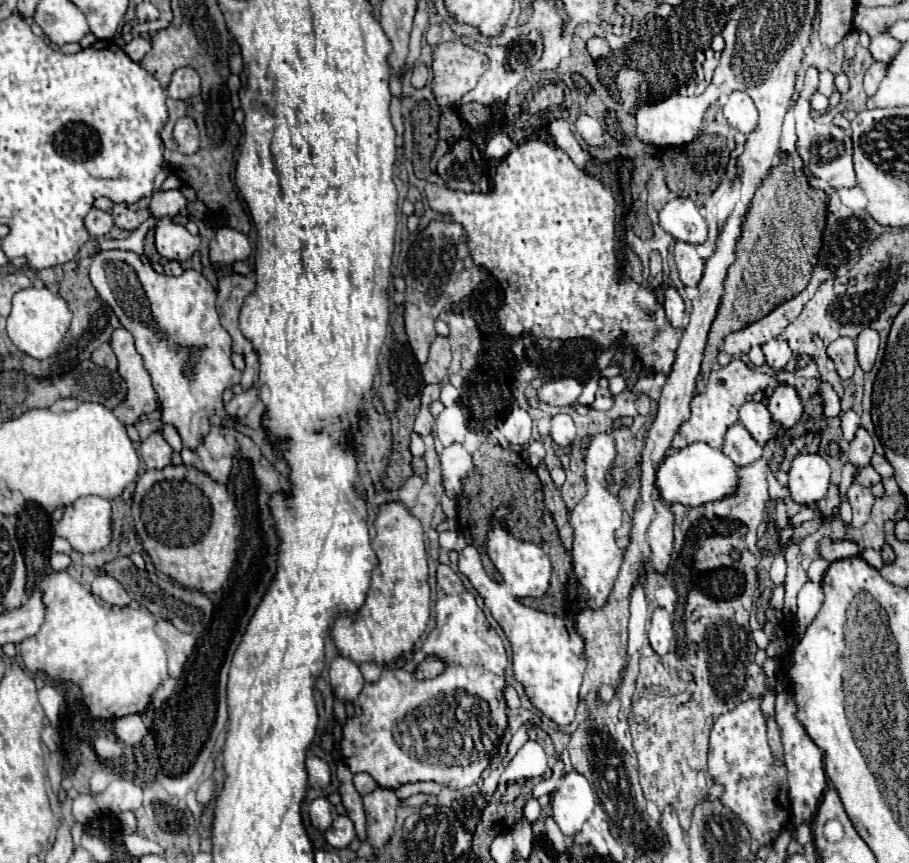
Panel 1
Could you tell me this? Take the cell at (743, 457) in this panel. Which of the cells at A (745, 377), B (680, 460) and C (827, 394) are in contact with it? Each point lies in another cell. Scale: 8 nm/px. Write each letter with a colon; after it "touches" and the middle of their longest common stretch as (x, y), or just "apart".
A: touches (725, 433)
B: touches (728, 457)
C: apart

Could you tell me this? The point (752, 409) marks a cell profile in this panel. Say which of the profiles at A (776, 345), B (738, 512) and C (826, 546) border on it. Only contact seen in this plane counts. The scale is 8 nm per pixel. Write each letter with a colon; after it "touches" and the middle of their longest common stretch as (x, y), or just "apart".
A: apart
B: touches (770, 439)
C: apart

